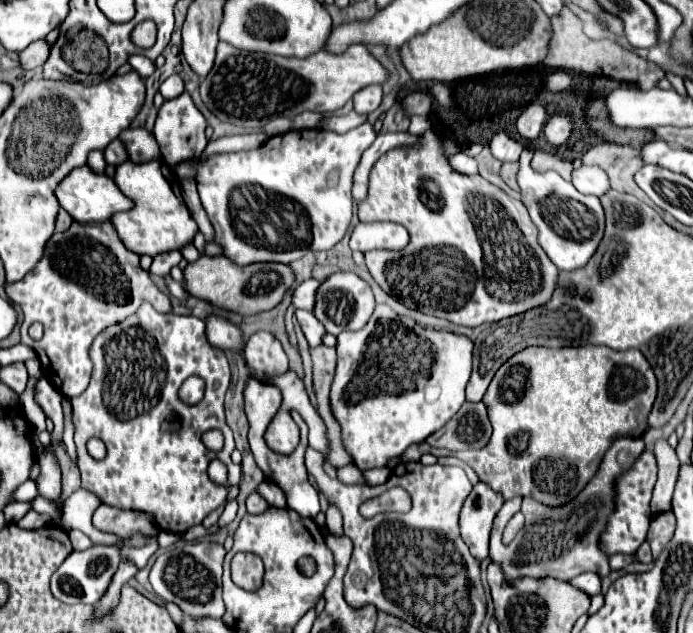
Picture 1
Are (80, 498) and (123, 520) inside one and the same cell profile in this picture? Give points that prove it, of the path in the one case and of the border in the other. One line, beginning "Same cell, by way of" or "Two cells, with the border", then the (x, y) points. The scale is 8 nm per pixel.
Two cells, with the border (102, 504), (93, 513), (93, 525), (99, 531), (107, 532), (110, 536), (117, 536), (122, 542)

